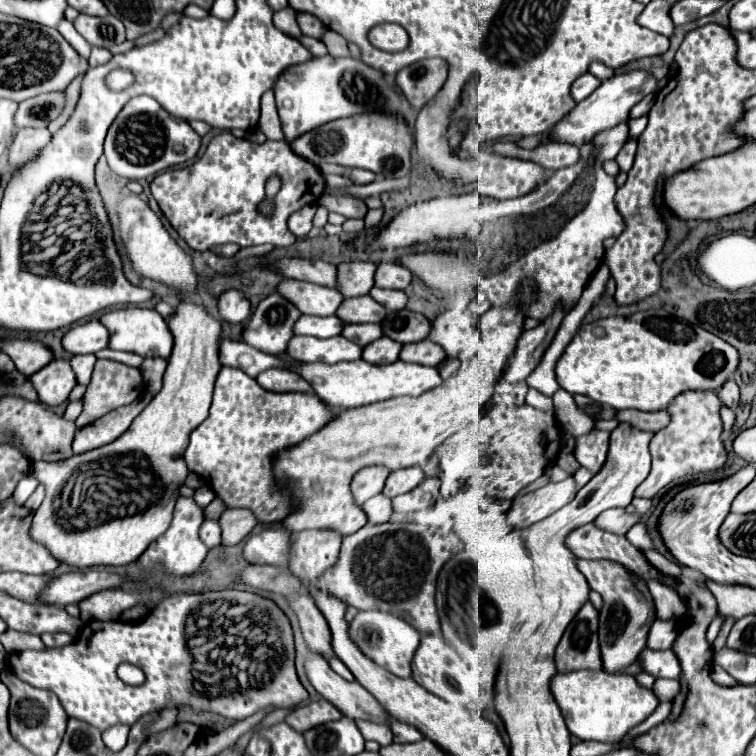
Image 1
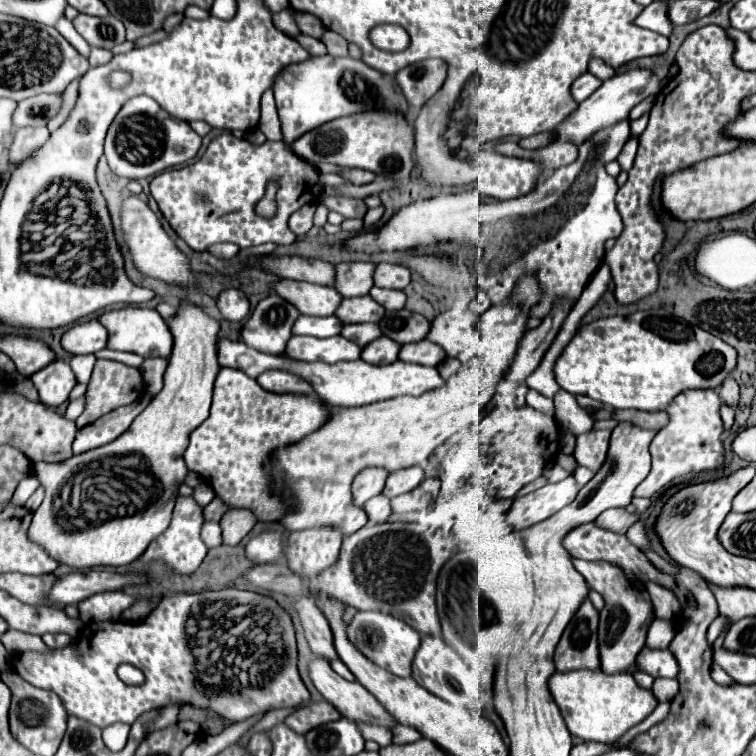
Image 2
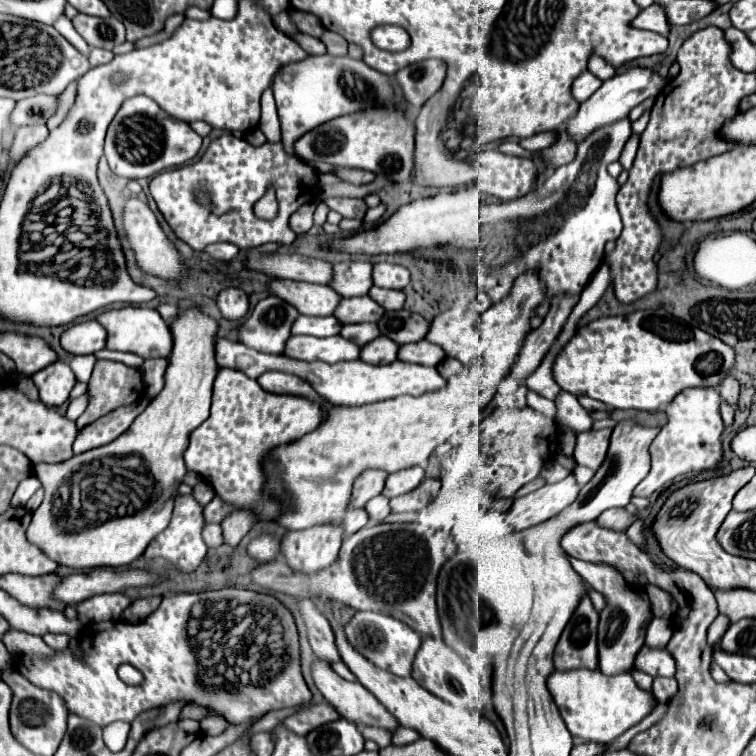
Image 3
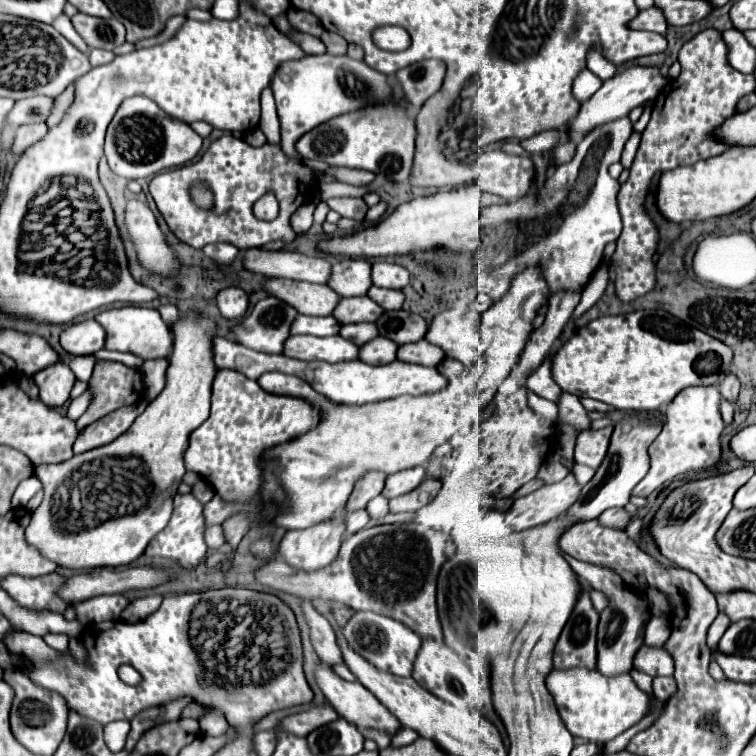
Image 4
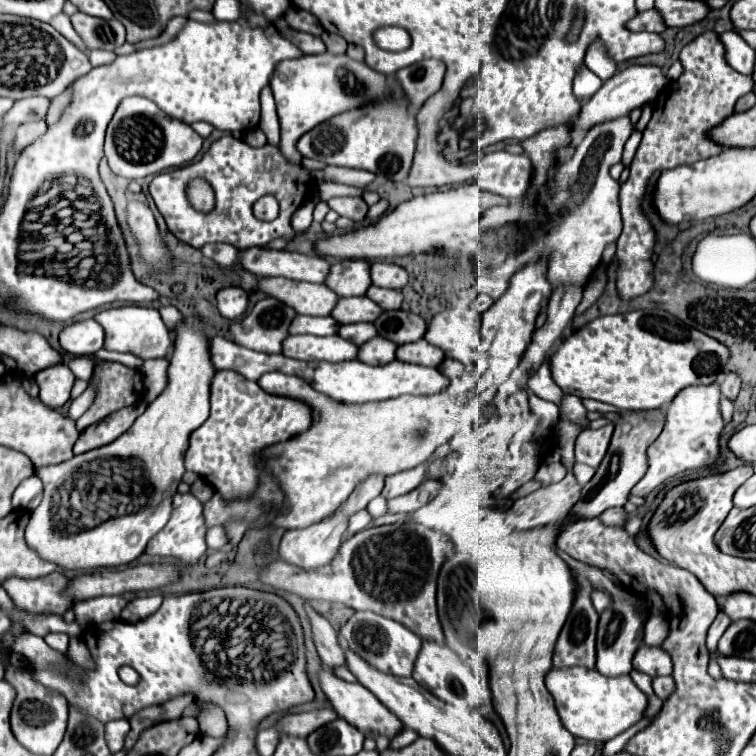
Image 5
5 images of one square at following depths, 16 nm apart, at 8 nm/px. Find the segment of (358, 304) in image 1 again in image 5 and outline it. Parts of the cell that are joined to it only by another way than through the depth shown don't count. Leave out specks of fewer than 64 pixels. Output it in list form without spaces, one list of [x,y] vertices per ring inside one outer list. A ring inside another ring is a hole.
[[[368,296],[358,298],[340,298],[332,310],[332,318],[338,324],[354,324],[354,322],[374,322],[380,316],[380,306],[368,300]]]

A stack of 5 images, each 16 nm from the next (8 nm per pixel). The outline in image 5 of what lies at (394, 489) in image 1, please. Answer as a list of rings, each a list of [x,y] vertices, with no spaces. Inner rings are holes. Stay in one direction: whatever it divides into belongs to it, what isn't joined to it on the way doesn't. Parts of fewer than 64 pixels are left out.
[[[420,464],[408,472],[400,472],[400,474],[392,474],[386,478],[386,486],[382,490],[384,498],[396,498],[402,494],[412,492],[422,480],[426,478],[426,464]]]

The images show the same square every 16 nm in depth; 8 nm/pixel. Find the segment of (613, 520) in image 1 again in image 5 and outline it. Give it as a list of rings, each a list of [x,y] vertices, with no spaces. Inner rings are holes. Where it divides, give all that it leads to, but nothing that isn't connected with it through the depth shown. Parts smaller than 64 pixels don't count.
[[[610,508],[610,510],[604,510],[604,514],[600,516],[600,520],[602,520],[604,524],[612,524],[612,526],[622,524],[622,526],[624,526],[626,516],[628,516],[628,514],[626,514],[624,508]]]

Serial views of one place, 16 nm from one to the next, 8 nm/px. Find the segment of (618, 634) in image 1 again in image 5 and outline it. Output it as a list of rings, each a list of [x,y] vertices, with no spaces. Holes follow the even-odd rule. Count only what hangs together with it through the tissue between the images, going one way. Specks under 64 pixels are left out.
[[[572,560],[570,566],[576,572],[588,576],[588,580],[592,582],[592,586],[596,590],[604,590],[604,592],[608,592],[614,598],[612,608],[608,608],[608,610],[604,610],[600,614],[598,636],[596,636],[596,670],[600,670],[604,676],[624,676],[624,674],[630,674],[630,670],[632,670],[632,656],[636,652],[636,646],[640,646],[640,642],[644,638],[646,616],[636,608],[638,604],[642,604],[642,600],[632,596],[630,592],[622,590],[618,578],[612,576],[610,572],[592,568],[588,564],[580,564],[578,560]]]

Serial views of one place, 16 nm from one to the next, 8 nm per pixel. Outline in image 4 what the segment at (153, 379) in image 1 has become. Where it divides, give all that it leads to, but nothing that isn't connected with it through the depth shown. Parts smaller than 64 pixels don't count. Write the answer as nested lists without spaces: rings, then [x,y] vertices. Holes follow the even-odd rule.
[[[146,360],[140,368],[142,378],[144,378],[144,386],[146,386],[146,398],[154,400],[166,384],[166,368],[168,368],[168,360]]]

